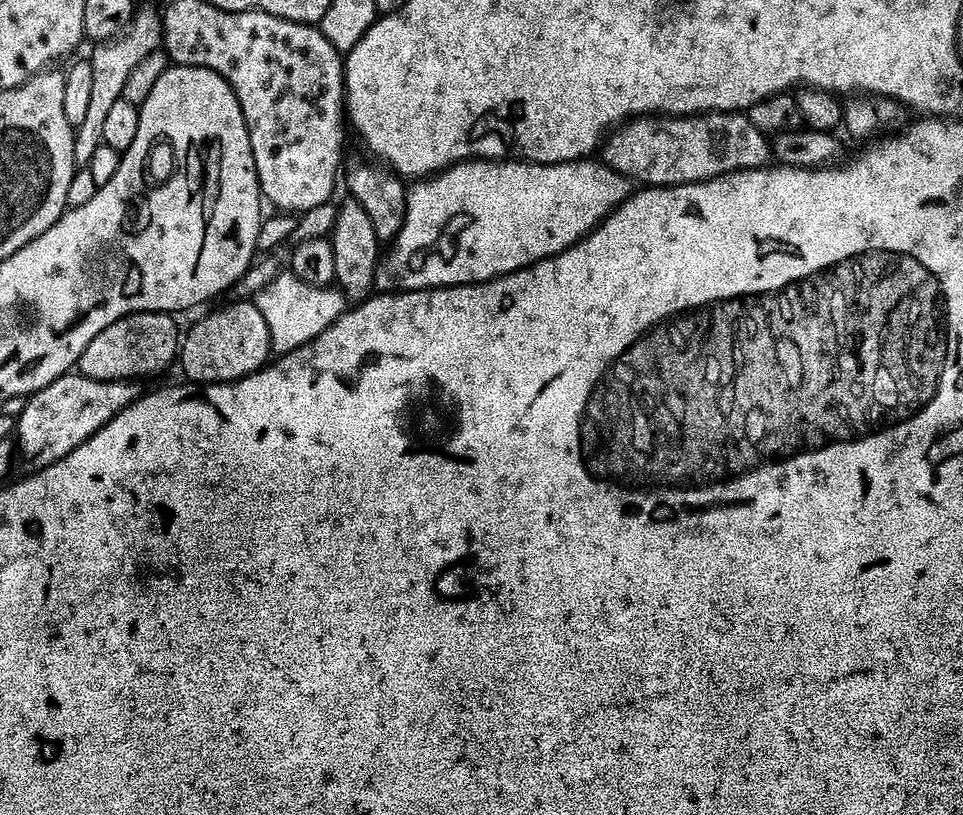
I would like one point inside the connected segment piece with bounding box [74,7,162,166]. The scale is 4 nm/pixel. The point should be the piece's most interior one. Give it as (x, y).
(112, 61)

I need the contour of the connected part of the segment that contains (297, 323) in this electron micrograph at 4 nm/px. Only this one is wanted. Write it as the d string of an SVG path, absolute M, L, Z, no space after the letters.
M291 270L281 271L263 290L255 293L254 302L268 320L272 352L283 354L318 338L346 310L346 297L339 288L310 286L298 279Z

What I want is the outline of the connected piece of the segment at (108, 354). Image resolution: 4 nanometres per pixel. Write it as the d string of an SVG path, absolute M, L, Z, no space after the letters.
M132 312L118 318L106 330L90 338L90 346L82 350L78 361L78 372L95 380L130 380L139 381L139 376L156 376L168 367L173 367L178 356L182 339L176 333L175 315L166 312Z

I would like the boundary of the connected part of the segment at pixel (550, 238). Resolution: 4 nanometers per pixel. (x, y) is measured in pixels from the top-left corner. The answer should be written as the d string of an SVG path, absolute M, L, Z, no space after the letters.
M596 158L583 160L571 160L561 164L534 164L530 160L462 160L459 164L450 164L442 172L417 179L407 185L408 201L406 202L406 218L402 222L402 230L398 230L396 239L391 241L386 259L382 266L377 267L375 287L380 290L388 290L395 285L400 290L413 288L449 288L455 284L477 284L492 280L495 276L505 276L519 268L525 268L539 260L545 260L547 256L558 254L566 250L571 244L587 236L593 228L600 225L605 216L611 214L618 205L630 194L630 181L628 177L618 174L613 168Z

